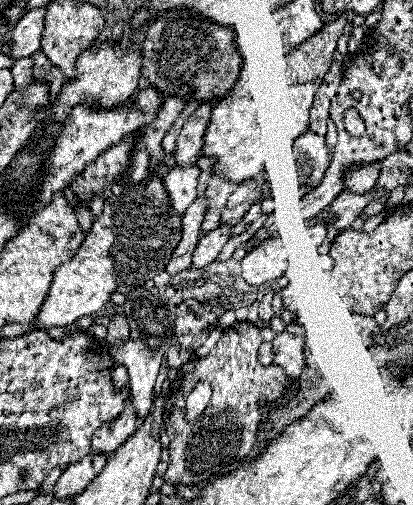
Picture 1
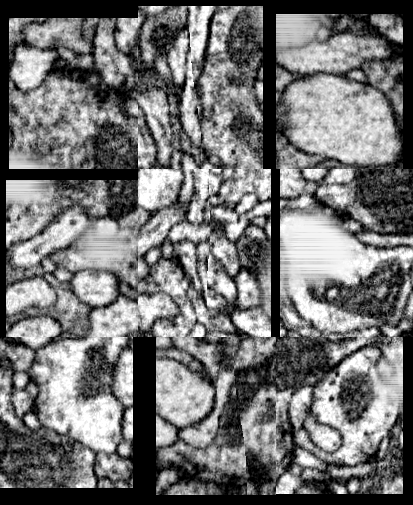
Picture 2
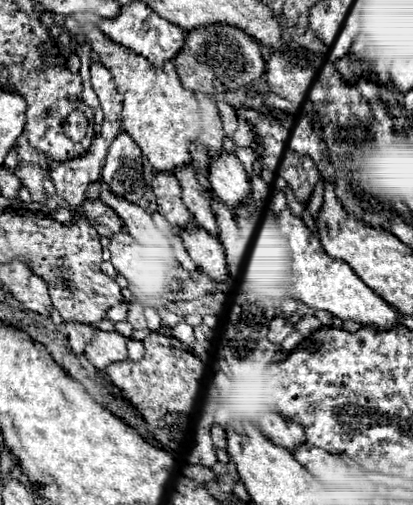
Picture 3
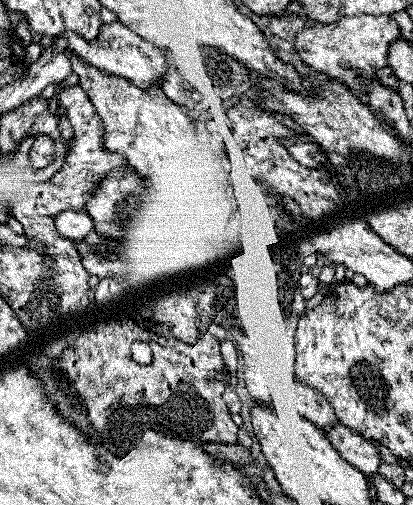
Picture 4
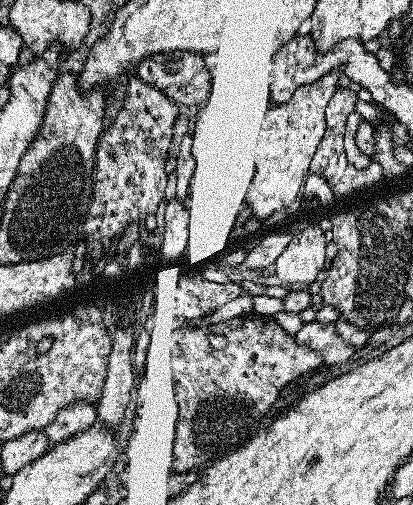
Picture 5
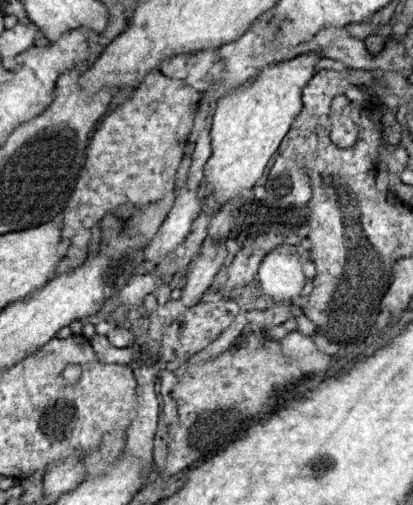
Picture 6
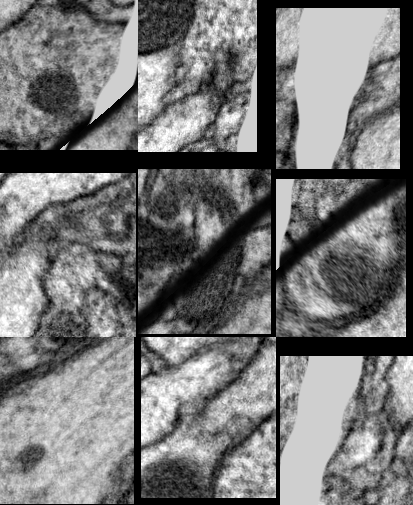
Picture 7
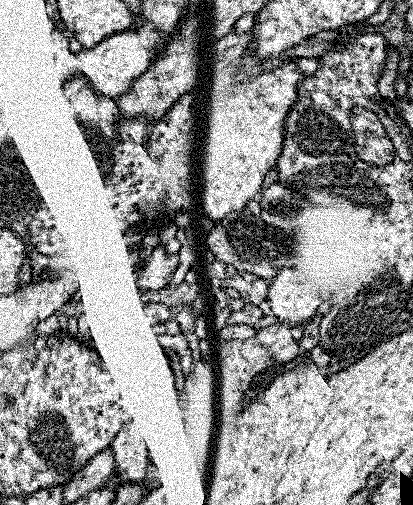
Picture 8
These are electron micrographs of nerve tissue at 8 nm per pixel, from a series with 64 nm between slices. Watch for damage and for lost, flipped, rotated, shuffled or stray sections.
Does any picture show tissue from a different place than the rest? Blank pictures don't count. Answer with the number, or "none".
2

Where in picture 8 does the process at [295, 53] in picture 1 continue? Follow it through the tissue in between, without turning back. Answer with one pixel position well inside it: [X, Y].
[236, 141]

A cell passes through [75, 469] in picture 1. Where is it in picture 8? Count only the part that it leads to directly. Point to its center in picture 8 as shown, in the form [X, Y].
[42, 504]

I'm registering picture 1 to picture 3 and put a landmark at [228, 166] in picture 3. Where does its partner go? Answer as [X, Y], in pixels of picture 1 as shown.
[174, 190]

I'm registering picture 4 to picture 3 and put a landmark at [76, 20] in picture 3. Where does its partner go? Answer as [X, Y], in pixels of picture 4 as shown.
[57, 38]

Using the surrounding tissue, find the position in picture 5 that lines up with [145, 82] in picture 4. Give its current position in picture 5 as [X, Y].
[286, 88]

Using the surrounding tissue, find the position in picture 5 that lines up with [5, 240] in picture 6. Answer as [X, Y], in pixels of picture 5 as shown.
[15, 272]

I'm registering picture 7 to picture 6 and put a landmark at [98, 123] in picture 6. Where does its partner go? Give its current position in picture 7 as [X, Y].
[225, 457]

